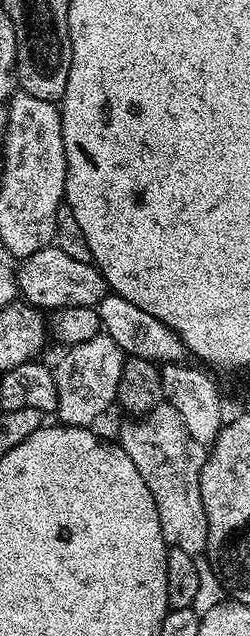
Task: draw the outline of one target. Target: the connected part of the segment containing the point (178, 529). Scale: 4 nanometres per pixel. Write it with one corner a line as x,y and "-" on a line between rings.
162,402
153,407
147,415
133,418
133,423
124,423
120,427
118,442
134,461
134,469
146,481
150,497
158,509
162,525
162,537
169,548
177,547
192,556
201,554
208,545
208,526
206,513
200,496
200,473
204,464
206,447
186,429
176,407

